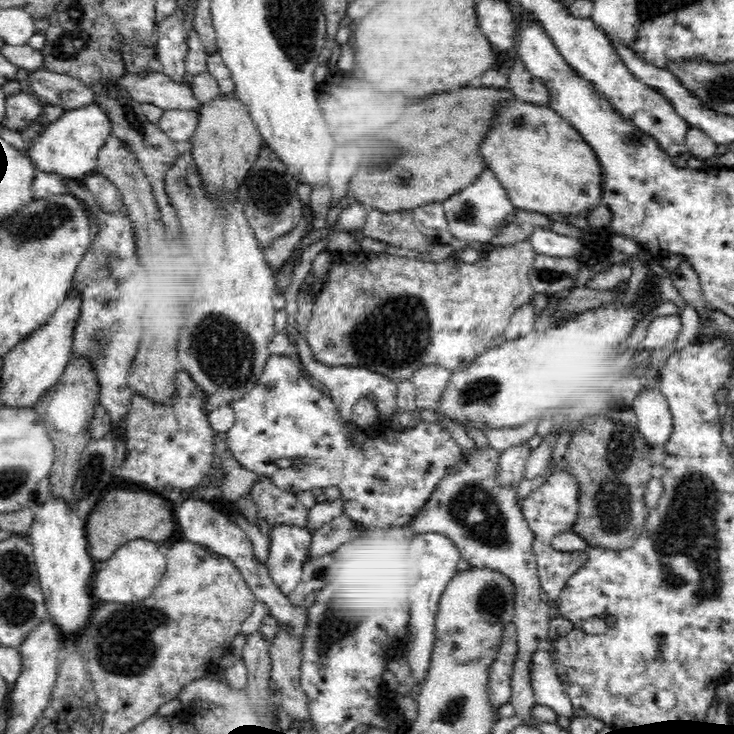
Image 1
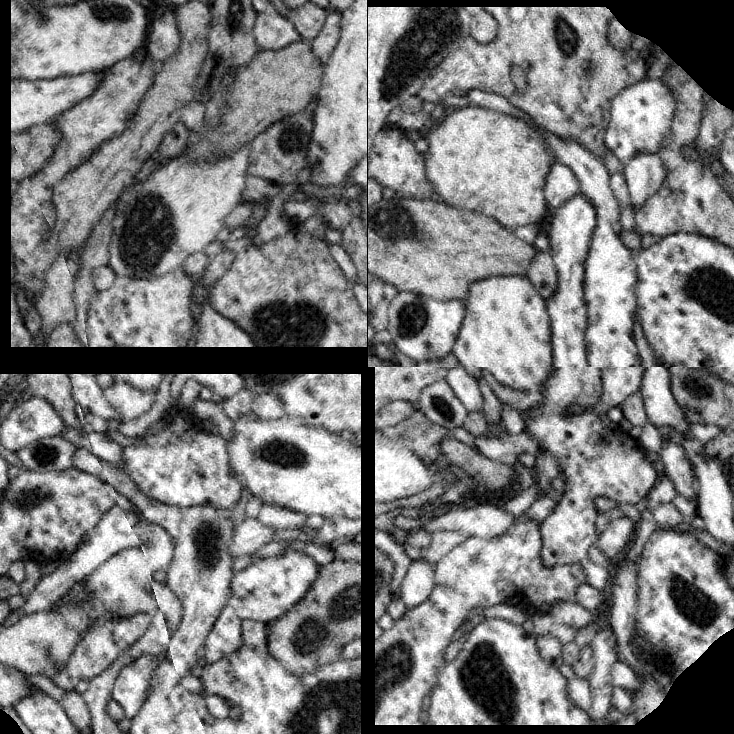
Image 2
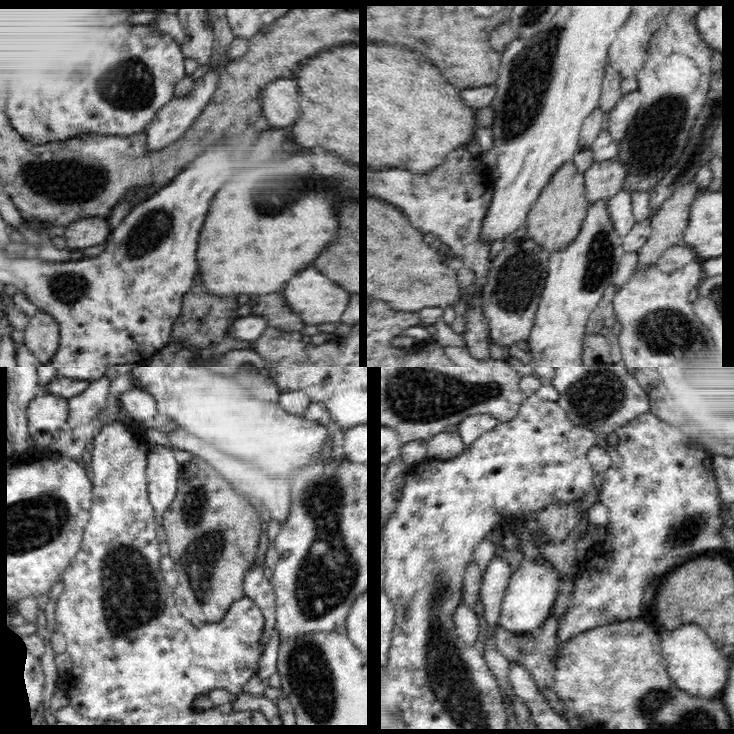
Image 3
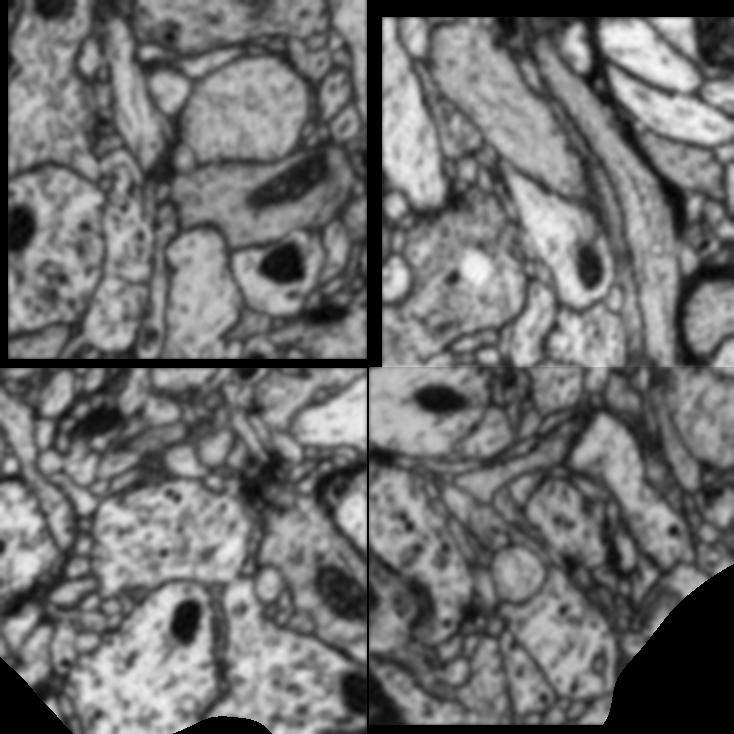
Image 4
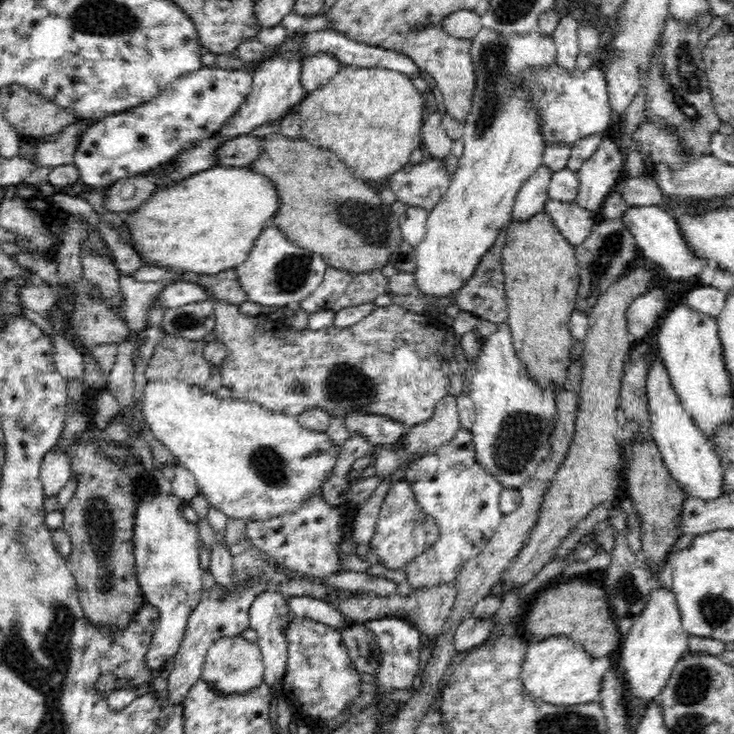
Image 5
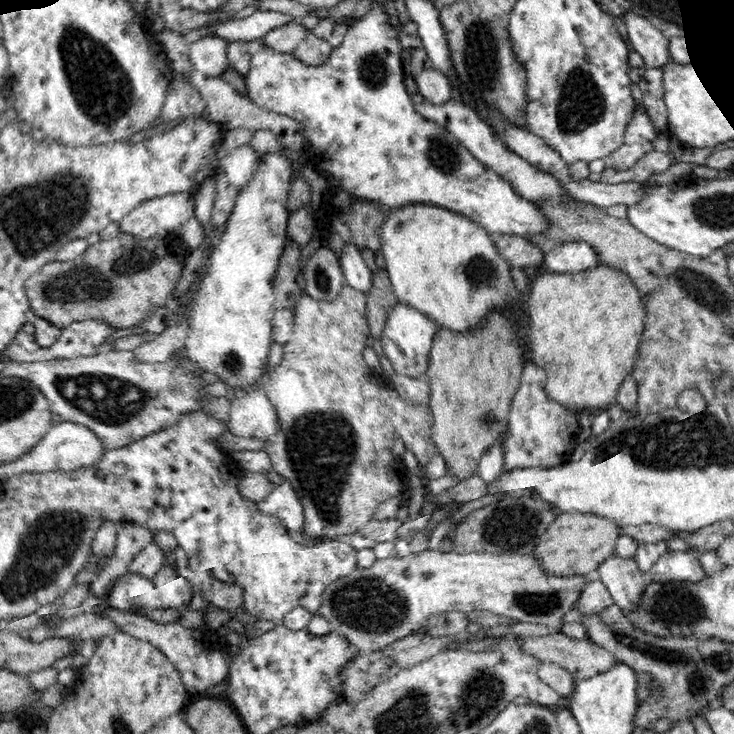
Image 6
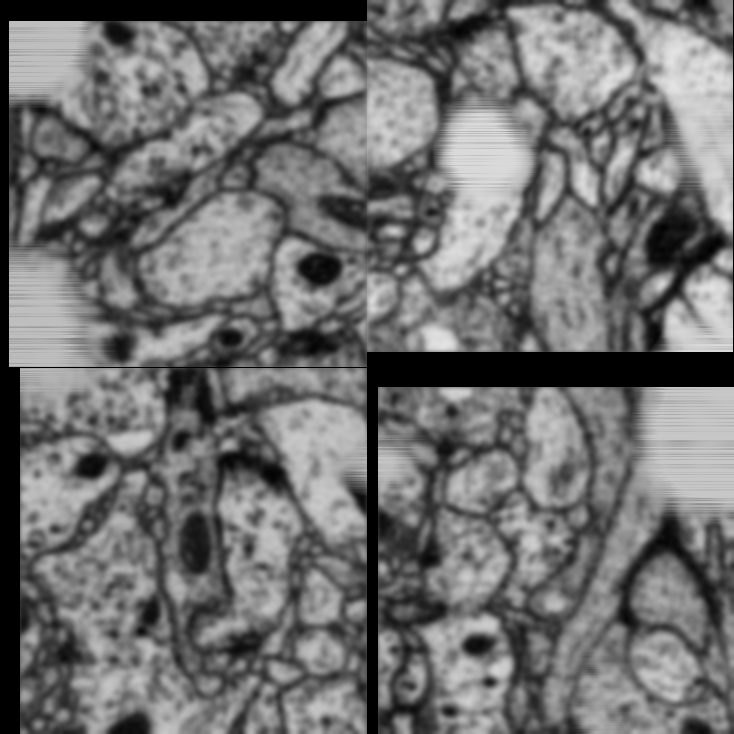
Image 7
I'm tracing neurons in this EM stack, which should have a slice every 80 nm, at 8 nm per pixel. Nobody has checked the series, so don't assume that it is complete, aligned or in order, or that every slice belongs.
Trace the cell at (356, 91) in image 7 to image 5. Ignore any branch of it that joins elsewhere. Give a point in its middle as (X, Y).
(317, 70)

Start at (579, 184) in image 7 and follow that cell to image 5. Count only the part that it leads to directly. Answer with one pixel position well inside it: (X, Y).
(575, 224)

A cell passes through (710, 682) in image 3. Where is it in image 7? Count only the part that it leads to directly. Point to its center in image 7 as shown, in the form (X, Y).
(666, 666)

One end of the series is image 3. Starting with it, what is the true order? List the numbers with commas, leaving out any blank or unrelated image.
3, 6, 1, 2, 5, 4, 7

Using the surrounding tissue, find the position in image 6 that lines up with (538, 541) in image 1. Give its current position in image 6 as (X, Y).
(54, 356)

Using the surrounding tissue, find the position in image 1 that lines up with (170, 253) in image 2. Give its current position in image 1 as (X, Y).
(257, 354)

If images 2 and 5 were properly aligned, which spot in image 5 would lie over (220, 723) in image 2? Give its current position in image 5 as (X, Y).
(107, 708)

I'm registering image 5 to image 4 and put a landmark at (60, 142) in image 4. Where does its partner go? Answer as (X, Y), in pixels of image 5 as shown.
(203, 7)

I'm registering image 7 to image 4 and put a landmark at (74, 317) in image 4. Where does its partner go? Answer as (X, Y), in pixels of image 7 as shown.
(110, 145)

